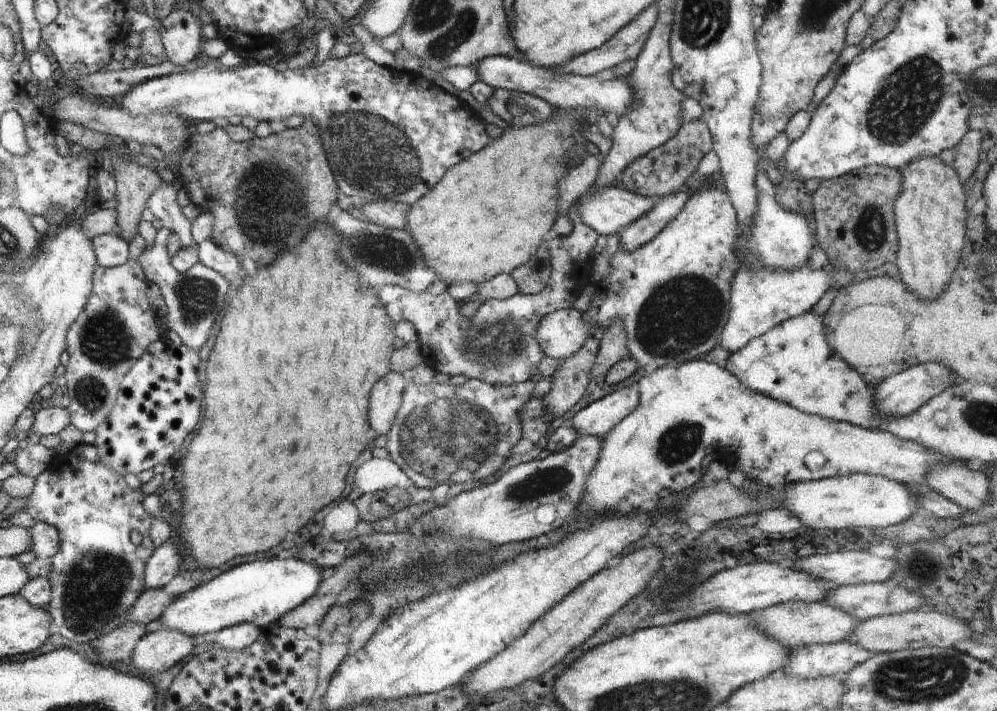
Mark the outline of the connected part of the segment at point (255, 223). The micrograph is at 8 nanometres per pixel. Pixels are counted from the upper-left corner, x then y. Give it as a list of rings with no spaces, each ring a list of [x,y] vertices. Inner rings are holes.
[[[304,120],[300,127],[287,128],[281,134],[270,134],[266,138],[254,137],[246,142],[235,142],[228,138],[224,128],[216,127],[212,132],[201,135],[195,129],[195,123],[186,123],[186,138],[180,148],[174,152],[164,153],[162,160],[155,160],[135,147],[128,145],[122,138],[106,135],[88,128],[82,128],[78,124],[67,121],[55,121],[55,131],[64,137],[68,143],[78,144],[82,150],[90,150],[94,153],[98,150],[108,150],[111,152],[126,152],[130,154],[129,160],[138,166],[150,168],[152,172],[160,170],[171,171],[174,174],[175,184],[181,186],[188,192],[190,204],[198,206],[202,213],[212,214],[214,224],[212,224],[212,234],[218,244],[228,246],[238,262],[242,262],[244,257],[252,259],[257,268],[270,266],[282,256],[282,250],[292,248],[296,244],[309,236],[310,230],[314,226],[325,222],[334,204],[337,204],[339,189],[336,180],[330,171],[328,157],[321,146],[321,136],[318,128],[314,126],[314,120]]]

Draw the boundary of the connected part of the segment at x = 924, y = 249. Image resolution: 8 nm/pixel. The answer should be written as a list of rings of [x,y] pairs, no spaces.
[[[922,156],[910,162],[902,174],[902,192],[894,202],[894,220],[897,231],[897,260],[900,280],[914,292],[916,298],[938,298],[942,294],[964,255],[965,219],[967,216],[966,192],[954,166],[946,164],[939,156]]]

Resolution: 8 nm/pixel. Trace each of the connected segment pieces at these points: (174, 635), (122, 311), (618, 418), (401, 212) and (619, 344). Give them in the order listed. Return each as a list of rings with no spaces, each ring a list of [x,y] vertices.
[[[168,628],[156,630],[156,632],[146,634],[132,650],[131,664],[139,670],[140,677],[154,676],[154,674],[169,671],[186,656],[196,651],[197,638],[192,638],[188,634],[182,634]]]
[[[138,233],[129,244],[130,258],[122,266],[97,266],[89,303],[69,330],[69,350],[64,363],[66,372],[61,380],[71,400],[67,408],[71,424],[82,433],[97,430],[109,417],[120,393],[122,378],[146,352],[146,348],[154,340],[159,340],[158,320],[146,300],[148,282],[138,261],[145,252],[145,240]]]
[[[626,386],[626,388],[620,388],[600,398],[597,402],[586,406],[583,410],[580,410],[576,416],[570,421],[576,434],[578,436],[593,435],[598,436],[598,438],[605,438],[612,430],[614,426],[618,425],[626,416],[629,416],[636,408],[640,402],[639,388],[634,386]]]
[[[378,200],[363,203],[359,208],[359,215],[373,224],[403,230],[410,208],[410,205],[404,203]]]
[[[614,322],[614,326],[610,326],[608,332],[604,334],[604,338],[599,346],[599,352],[596,361],[592,366],[590,378],[595,379],[602,375],[607,375],[610,368],[629,357],[628,348],[626,346],[626,330],[622,326],[622,322]]]

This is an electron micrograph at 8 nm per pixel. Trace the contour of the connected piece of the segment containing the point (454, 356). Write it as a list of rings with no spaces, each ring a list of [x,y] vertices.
[[[578,204],[570,206],[568,210],[568,217],[574,224],[574,229],[568,236],[556,236],[552,238],[548,244],[548,252],[550,252],[552,272],[549,284],[537,294],[524,295],[521,293],[514,294],[511,298],[498,300],[486,300],[478,312],[472,316],[471,320],[462,316],[460,312],[460,305],[454,298],[447,294],[430,294],[425,292],[412,292],[401,288],[397,285],[390,285],[382,287],[378,290],[379,300],[390,318],[392,324],[397,324],[401,321],[408,321],[414,324],[414,328],[418,334],[418,342],[421,350],[423,362],[435,372],[446,374],[450,377],[455,375],[466,376],[472,381],[480,381],[489,383],[490,385],[506,385],[512,386],[529,381],[532,376],[539,374],[538,362],[545,358],[542,350],[536,342],[536,328],[540,320],[551,314],[552,312],[561,309],[572,309],[575,299],[587,286],[596,287],[597,281],[591,277],[591,266],[595,256],[592,256],[594,248],[596,248],[596,240],[599,235],[586,224],[580,222],[578,218]]]

